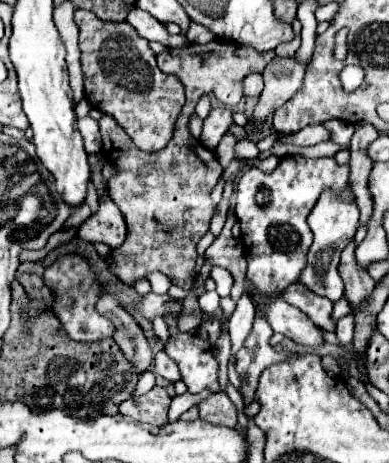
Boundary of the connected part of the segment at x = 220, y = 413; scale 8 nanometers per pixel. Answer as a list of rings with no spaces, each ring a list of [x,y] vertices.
[[[213,393],[207,401],[201,401],[199,415],[207,423],[217,423],[225,427],[237,425],[237,409],[225,393]]]

